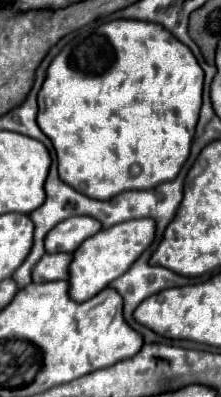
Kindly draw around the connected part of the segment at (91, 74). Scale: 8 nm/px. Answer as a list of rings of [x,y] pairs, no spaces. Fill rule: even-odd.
[[[111,20],[111,22],[103,22],[99,26],[81,28],[61,48],[61,52],[51,60],[51,64],[47,68],[45,82],[37,94],[37,102],[39,102],[37,124],[43,130],[43,134],[53,142],[53,148],[57,154],[57,164],[59,164],[59,178],[63,182],[71,184],[73,188],[79,188],[79,192],[83,192],[85,196],[91,196],[95,200],[111,200],[111,196],[117,196],[119,192],[155,188],[163,182],[173,180],[179,174],[181,166],[189,158],[189,148],[191,148],[191,142],[195,136],[195,126],[197,126],[199,108],[201,108],[201,92],[203,92],[203,70],[197,64],[193,52],[183,42],[175,40],[175,36],[171,36],[171,32],[167,32],[163,26],[151,24],[151,22]]]

